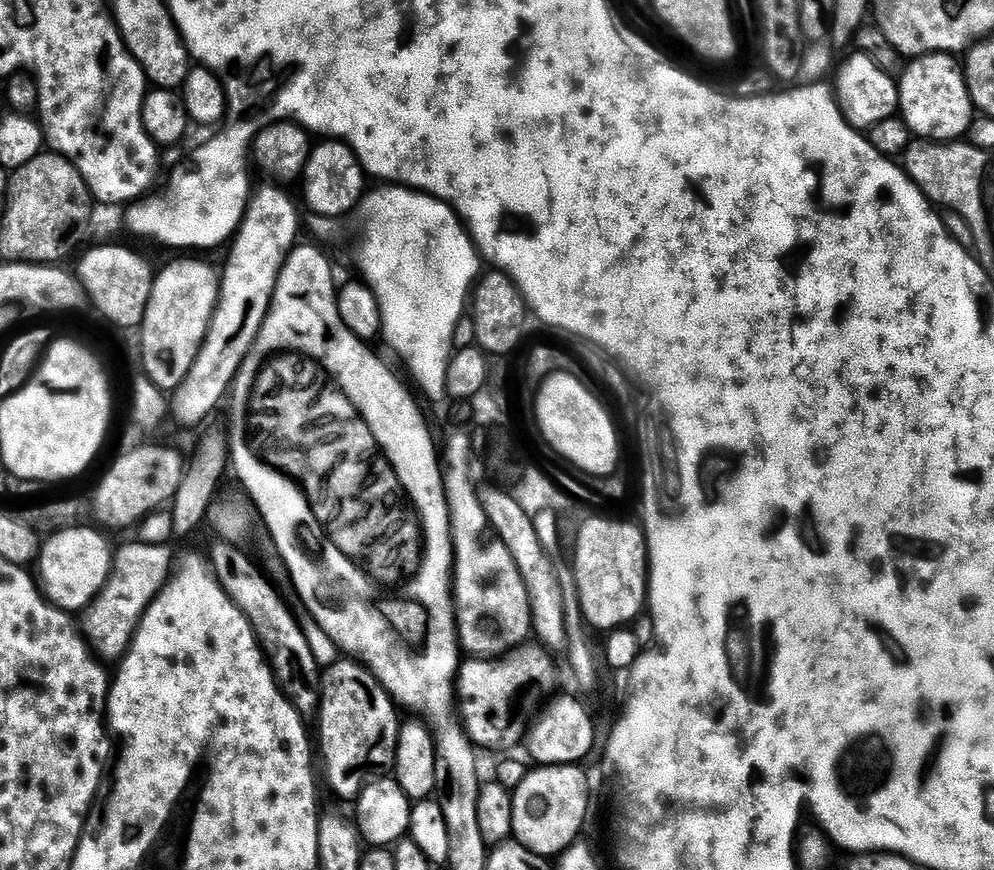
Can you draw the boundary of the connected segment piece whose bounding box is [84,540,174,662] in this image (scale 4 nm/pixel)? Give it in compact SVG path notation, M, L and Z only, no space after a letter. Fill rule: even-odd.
M139 540L124 545L115 551L113 557L113 571L108 579L107 586L94 599L86 612L87 622L84 622L84 630L89 643L96 649L97 655L105 661L117 661L128 651L133 634L144 616L145 610L152 603L152 600L167 583L168 576L171 575L174 566L174 556L169 545L144 544Z

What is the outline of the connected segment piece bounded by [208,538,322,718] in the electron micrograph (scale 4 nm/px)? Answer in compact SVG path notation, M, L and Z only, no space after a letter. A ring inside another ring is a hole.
M217 538L208 550L210 563L220 585L226 590L228 596L247 616L251 622L260 645L269 656L276 681L284 687L285 695L288 697L300 714L306 718L315 715L319 709L320 684L322 670L310 646L306 640L304 629L296 620L277 590L262 576L257 566L244 553L241 547L223 538Z

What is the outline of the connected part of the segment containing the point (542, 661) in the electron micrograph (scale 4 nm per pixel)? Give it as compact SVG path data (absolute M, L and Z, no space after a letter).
M539 646L528 647L518 648L507 658L468 658L461 663L454 683L454 700L458 705L458 719L473 745L483 749L502 743L516 720L524 691L551 674L553 657Z

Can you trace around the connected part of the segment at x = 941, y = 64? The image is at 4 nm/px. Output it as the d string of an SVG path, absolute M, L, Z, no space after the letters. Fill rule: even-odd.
M931 52L928 56L915 57L900 73L898 87L898 112L913 137L924 142L956 142L971 133L974 105L961 61L955 55Z

